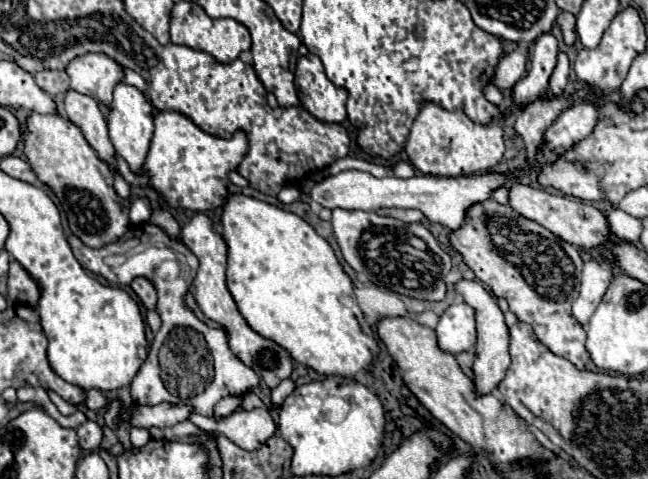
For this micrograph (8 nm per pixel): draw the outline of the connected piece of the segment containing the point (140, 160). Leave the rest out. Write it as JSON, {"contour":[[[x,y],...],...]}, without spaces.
{"contour":[[[119,82],[113,92],[113,104],[111,104],[111,112],[107,118],[107,126],[109,126],[109,136],[115,146],[115,152],[127,160],[131,172],[143,174],[145,156],[149,152],[149,144],[151,144],[151,136],[153,136],[153,106],[151,106],[151,102],[137,88],[133,88],[125,82]]]}

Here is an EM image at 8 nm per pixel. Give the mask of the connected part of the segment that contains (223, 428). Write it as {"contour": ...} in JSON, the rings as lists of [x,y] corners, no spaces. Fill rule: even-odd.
{"contour":[[[265,408],[235,410],[225,418],[205,418],[195,414],[189,420],[207,432],[221,432],[243,450],[257,450],[277,430],[271,414]]]}

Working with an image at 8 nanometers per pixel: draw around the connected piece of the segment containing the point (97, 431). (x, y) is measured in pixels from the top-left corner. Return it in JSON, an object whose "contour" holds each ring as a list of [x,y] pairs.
{"contour":[[[87,420],[85,424],[81,424],[77,428],[77,436],[79,436],[79,444],[83,450],[97,450],[101,440],[103,440],[101,428],[91,420]]]}

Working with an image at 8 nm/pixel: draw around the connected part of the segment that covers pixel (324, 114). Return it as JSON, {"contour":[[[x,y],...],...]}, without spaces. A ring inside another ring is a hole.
{"contour":[[[305,54],[295,70],[297,94],[307,112],[323,122],[343,122],[347,118],[347,90],[335,88],[325,76],[323,64],[315,54]]]}

